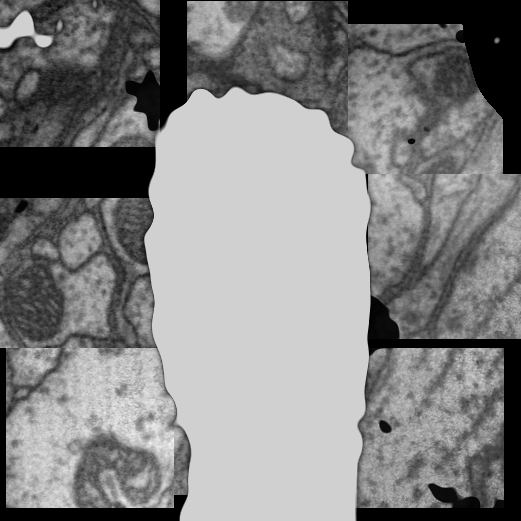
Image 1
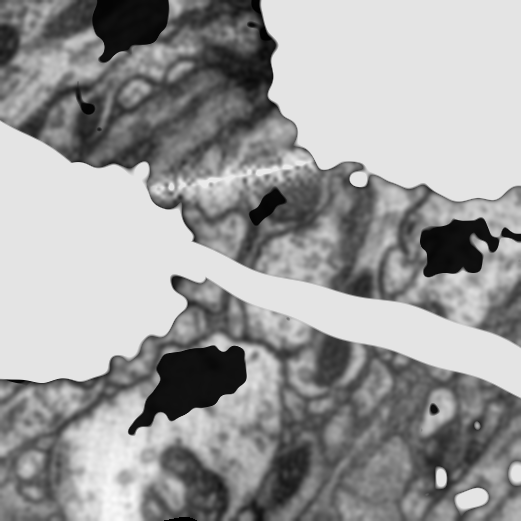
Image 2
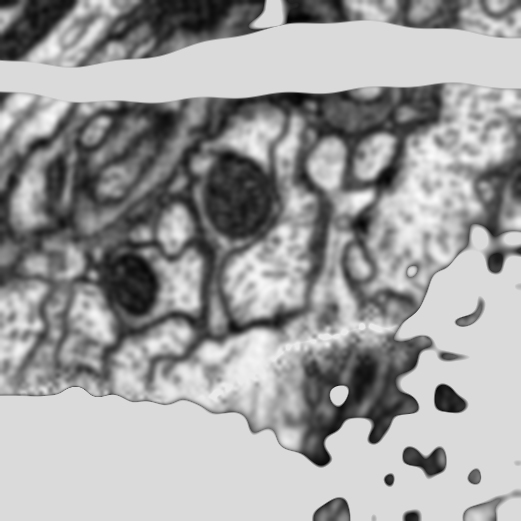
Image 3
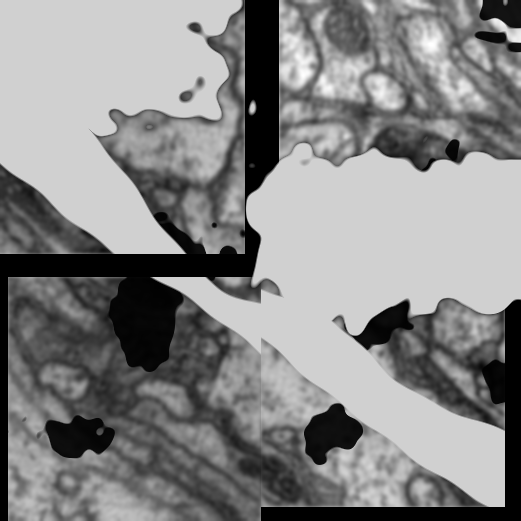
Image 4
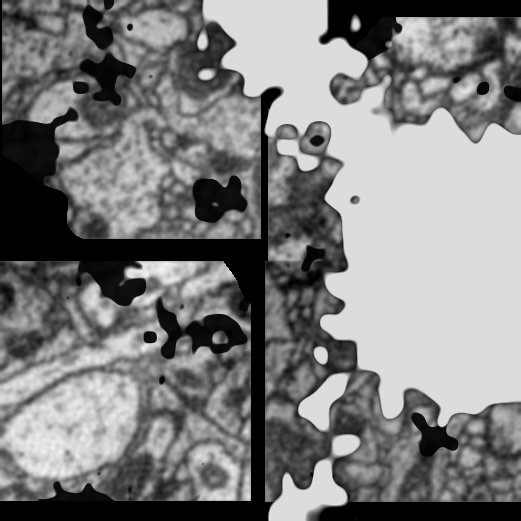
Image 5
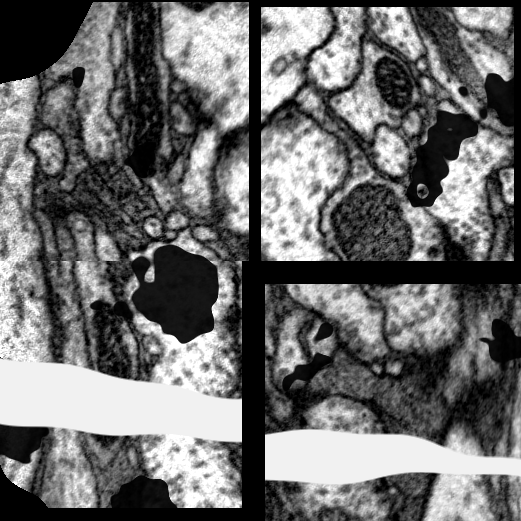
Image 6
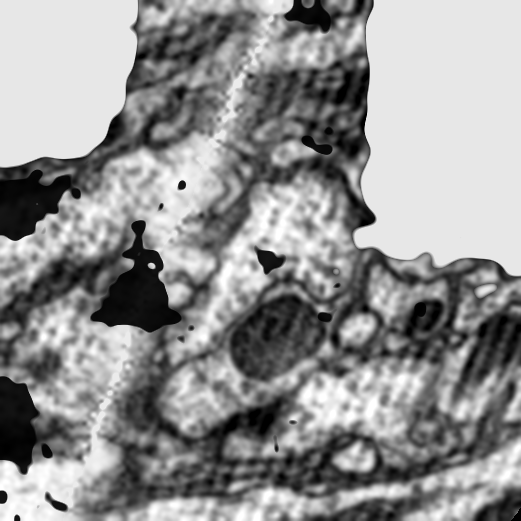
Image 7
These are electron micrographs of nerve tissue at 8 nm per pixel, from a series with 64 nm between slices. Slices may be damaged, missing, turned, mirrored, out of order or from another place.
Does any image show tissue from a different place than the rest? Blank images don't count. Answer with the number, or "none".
5

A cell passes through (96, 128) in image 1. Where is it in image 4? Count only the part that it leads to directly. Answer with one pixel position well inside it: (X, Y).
(420, 104)

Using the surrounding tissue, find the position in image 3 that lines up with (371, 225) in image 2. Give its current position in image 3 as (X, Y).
(327, 227)

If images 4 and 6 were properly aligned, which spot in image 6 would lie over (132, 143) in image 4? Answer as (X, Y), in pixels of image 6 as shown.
(192, 49)

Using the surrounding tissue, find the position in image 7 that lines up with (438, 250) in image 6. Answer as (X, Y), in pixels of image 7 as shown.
(263, 402)

